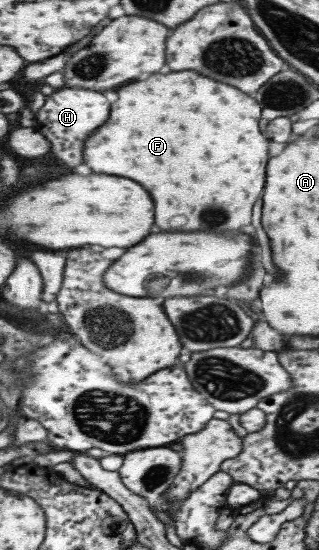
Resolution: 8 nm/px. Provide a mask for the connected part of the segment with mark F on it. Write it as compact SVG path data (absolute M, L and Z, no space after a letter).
M181 71L181 73L153 73L145 81L135 81L125 87L119 87L115 103L111 103L111 111L107 121L95 129L95 133L85 139L85 151L83 151L83 163L93 173L107 173L107 175L119 175L137 181L141 187L145 187L155 203L155 225L161 231L195 231L195 229L207 229L207 231L239 231L241 225L247 225L251 221L251 207L259 199L265 179L265 161L267 161L267 139L259 133L259 105L247 97L248 94L233 89L229 85L217 83L209 77L203 77L193 71Z

